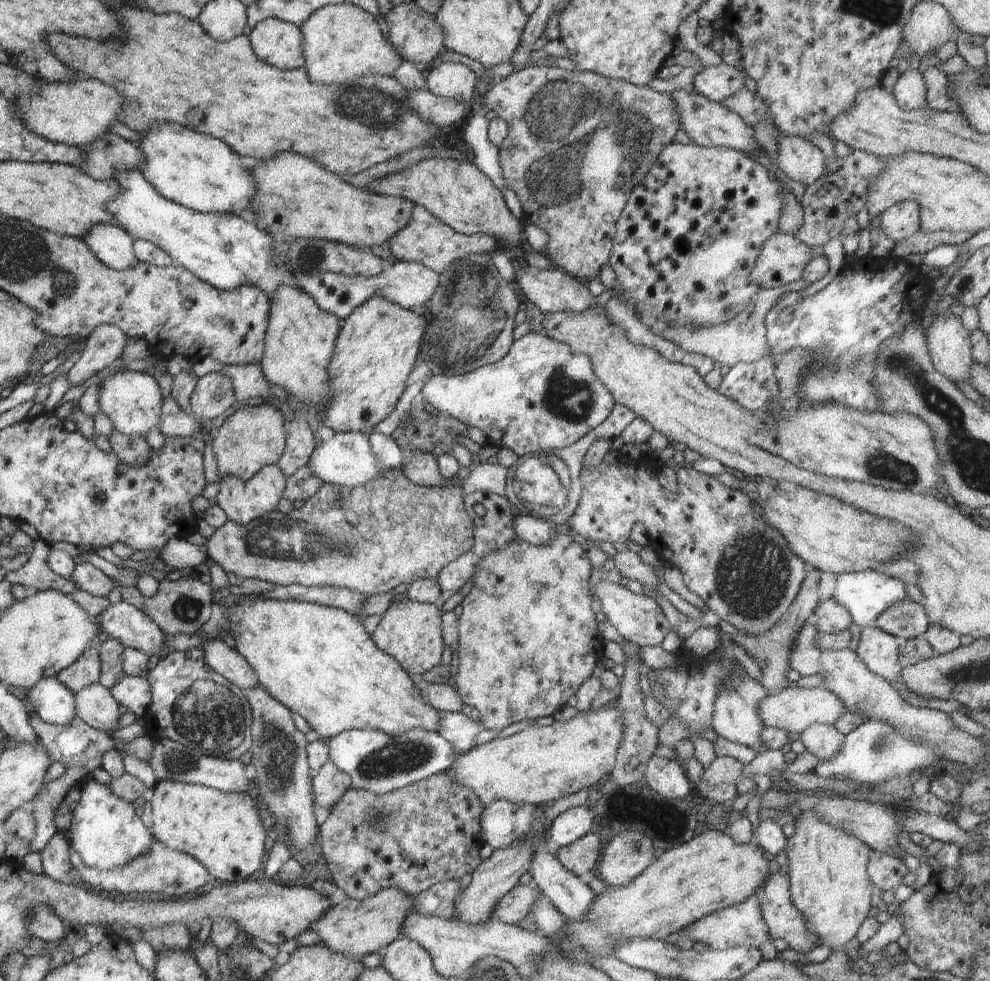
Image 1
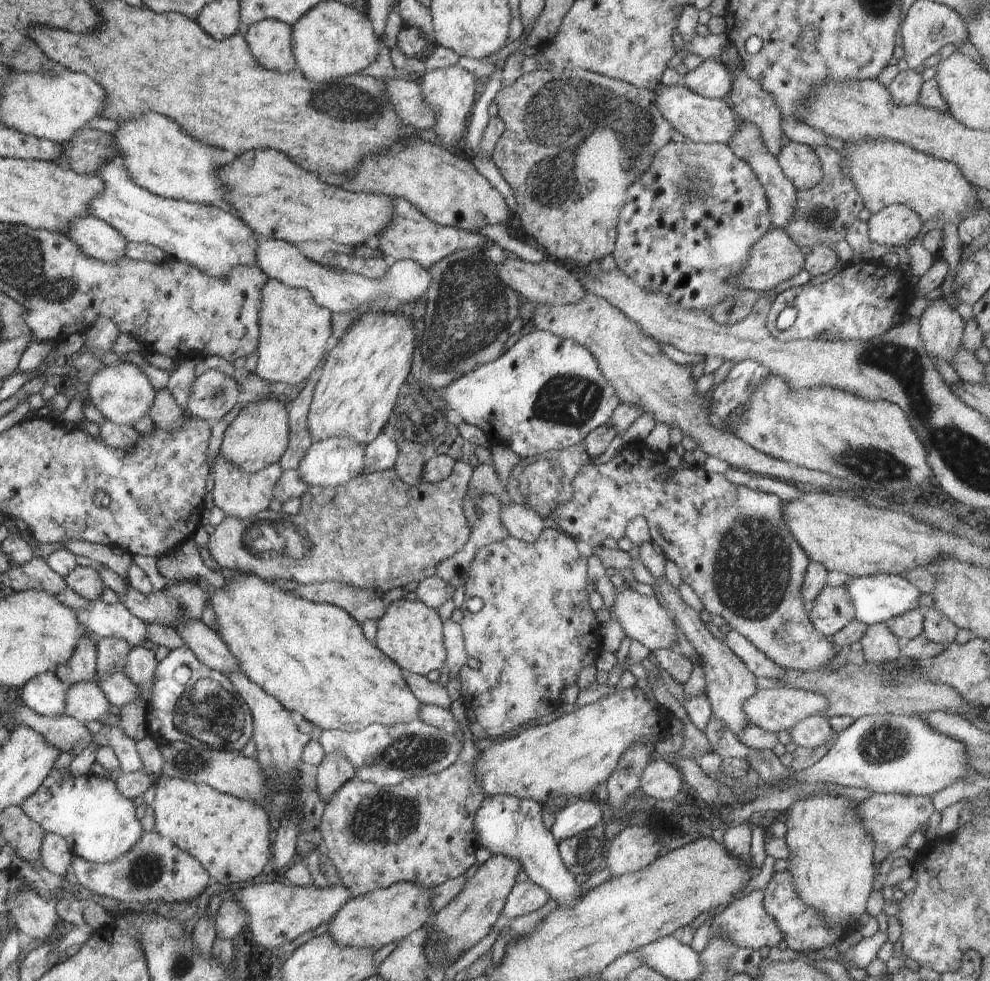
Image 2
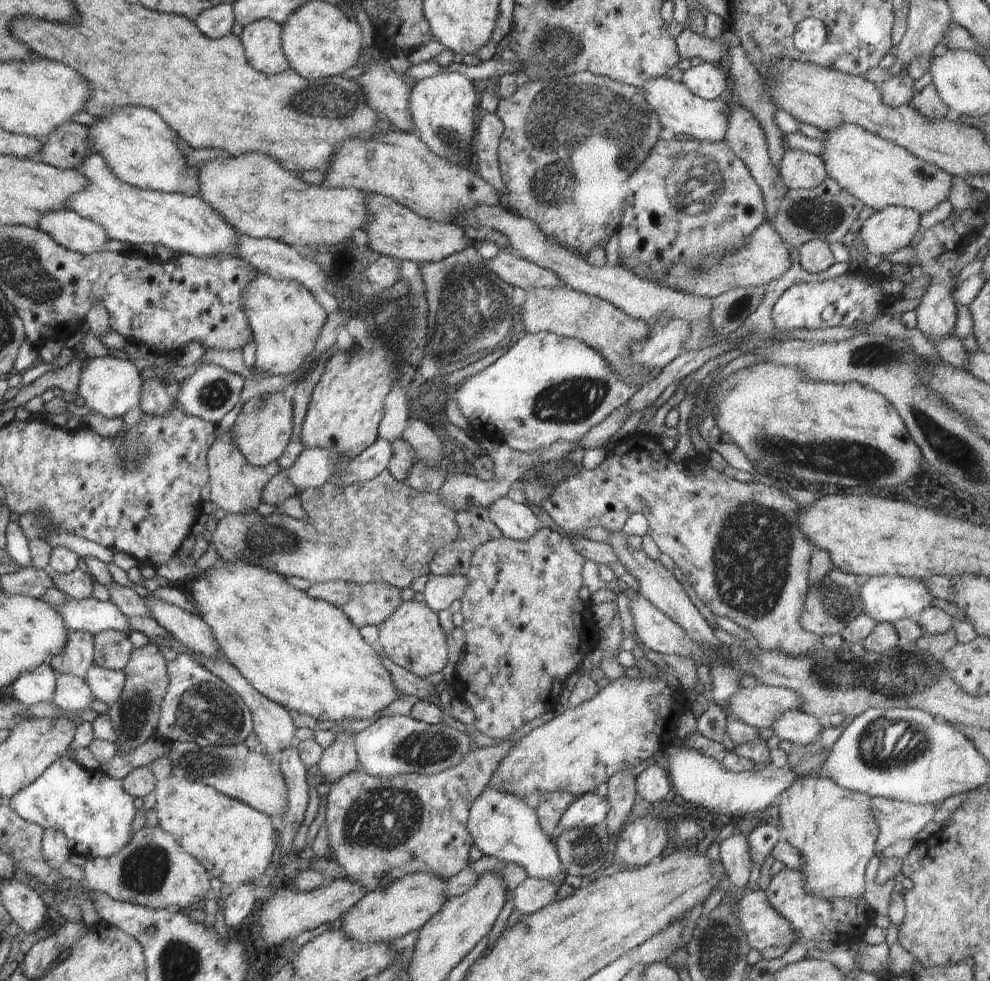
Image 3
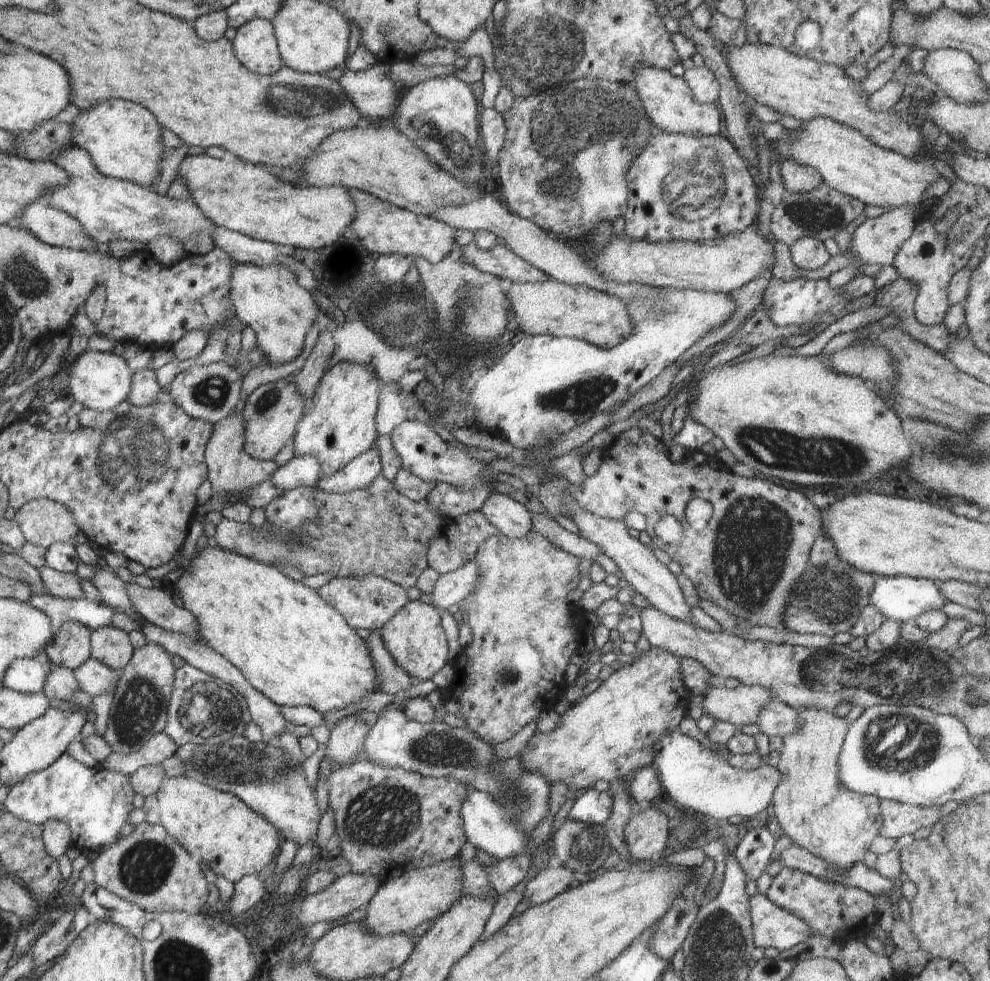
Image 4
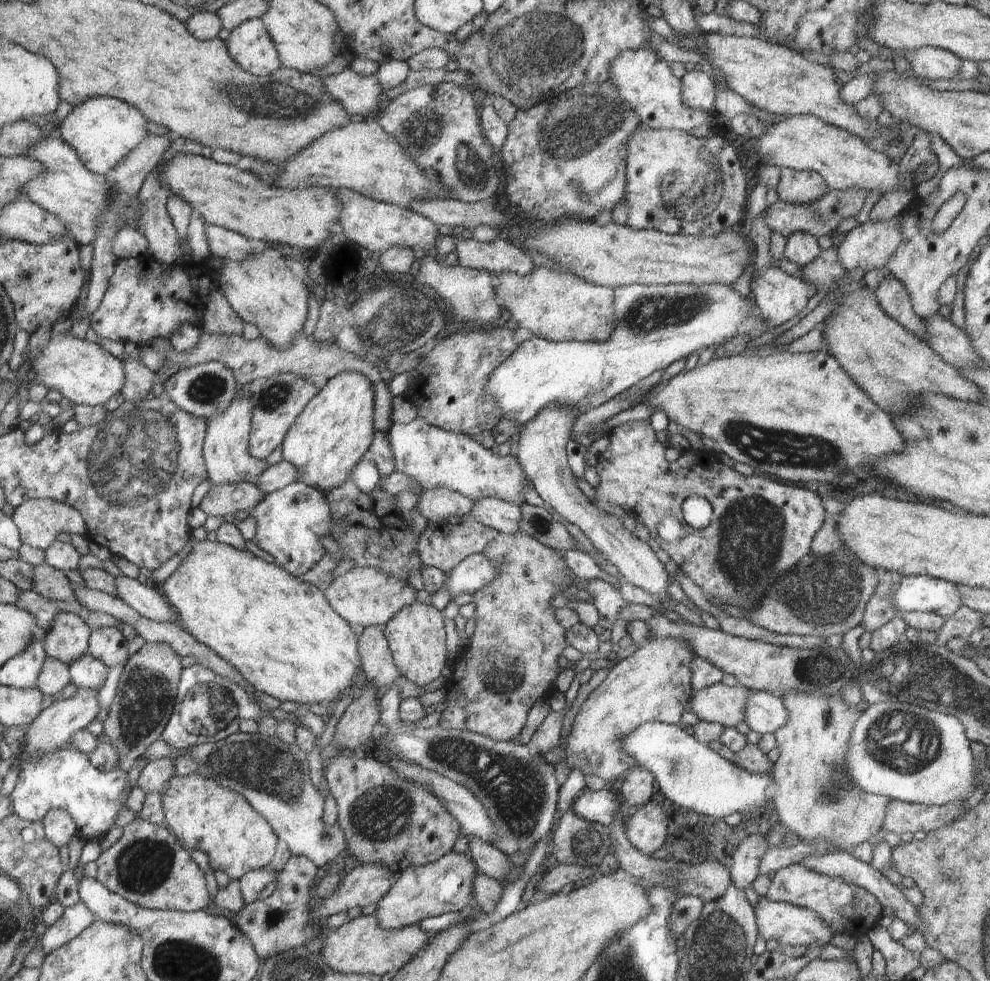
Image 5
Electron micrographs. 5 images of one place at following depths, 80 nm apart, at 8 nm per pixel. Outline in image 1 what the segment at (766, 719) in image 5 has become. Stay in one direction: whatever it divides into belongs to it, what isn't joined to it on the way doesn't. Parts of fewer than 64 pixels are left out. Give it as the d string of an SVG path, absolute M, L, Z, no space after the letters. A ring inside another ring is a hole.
M812 724L799 735L799 742L802 742L806 750L816 756L819 762L832 760L836 754L840 754L840 748L844 746L844 735L833 726Z

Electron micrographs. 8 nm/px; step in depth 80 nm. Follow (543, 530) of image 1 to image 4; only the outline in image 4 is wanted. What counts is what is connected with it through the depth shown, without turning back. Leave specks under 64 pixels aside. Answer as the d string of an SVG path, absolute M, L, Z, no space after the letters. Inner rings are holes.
M505 491L492 493L482 505L480 512L507 537L517 539L532 530L532 514L524 505L514 501Z

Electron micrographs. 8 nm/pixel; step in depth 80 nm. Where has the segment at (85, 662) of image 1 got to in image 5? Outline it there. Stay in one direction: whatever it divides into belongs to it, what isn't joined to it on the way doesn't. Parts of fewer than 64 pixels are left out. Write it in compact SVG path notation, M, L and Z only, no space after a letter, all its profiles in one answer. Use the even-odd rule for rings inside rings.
M56 613L49 629L41 636L48 657L65 665L86 654L92 628L74 613Z

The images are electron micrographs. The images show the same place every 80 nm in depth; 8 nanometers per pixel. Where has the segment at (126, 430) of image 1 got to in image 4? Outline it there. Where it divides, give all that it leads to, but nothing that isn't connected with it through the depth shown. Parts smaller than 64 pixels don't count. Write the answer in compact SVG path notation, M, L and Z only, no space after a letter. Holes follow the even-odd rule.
M86 349L81 355L74 357L67 366L66 393L71 394L74 402L95 411L114 411L118 415L129 415L132 404L127 402L131 389L132 371L120 355L95 349Z

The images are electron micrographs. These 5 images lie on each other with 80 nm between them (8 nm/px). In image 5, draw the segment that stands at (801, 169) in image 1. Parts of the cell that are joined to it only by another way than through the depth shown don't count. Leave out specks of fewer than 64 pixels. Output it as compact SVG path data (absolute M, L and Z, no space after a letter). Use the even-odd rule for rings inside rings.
M779 169L777 173L778 179L774 189L780 201L805 205L819 200L830 190L818 172Z

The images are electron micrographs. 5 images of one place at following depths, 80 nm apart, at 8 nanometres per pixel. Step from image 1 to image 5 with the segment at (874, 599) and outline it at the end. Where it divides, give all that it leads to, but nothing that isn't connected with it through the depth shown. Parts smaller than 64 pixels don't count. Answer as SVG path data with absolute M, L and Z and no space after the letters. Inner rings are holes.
M928 575L905 576L895 589L891 603L898 613L936 613L944 620L956 614L963 600L956 583Z

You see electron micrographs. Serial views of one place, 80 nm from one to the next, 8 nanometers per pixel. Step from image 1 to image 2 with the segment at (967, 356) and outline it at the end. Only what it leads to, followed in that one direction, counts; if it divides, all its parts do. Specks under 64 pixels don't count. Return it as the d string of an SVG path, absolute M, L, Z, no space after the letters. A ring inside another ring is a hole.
M947 282L944 287L943 292L946 293L936 300L930 301L930 305L919 318L919 325L921 339L929 356L943 358L951 364L957 348L960 348L960 345L962 345L964 319L960 317L958 311L945 299L947 296Z

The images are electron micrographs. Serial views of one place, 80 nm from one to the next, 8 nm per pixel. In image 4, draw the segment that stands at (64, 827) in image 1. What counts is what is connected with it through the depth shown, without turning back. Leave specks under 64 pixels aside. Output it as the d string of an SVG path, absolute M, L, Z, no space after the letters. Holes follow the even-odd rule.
M66 752L48 768L31 772L13 784L3 804L9 813L29 823L65 822L70 827L71 846L82 852L102 852L117 843L118 832L134 809L134 795L131 775L109 771L102 766L88 767Z

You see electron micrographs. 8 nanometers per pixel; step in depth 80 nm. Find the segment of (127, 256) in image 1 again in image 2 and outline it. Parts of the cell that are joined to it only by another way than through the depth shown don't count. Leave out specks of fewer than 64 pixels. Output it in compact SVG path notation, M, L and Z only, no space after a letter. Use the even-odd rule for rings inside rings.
M86 215L74 217L63 232L80 250L101 261L117 261L125 256L127 240L106 222Z

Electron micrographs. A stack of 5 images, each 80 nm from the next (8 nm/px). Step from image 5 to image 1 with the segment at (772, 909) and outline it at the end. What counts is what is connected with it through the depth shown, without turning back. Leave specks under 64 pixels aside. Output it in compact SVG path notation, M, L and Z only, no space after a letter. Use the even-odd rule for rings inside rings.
M755 895L750 896L746 902L740 902L740 904L708 914L700 918L700 920L696 920L693 924L686 926L684 932L680 931L679 933L686 934L693 943L703 943L705 948L712 951L727 950L728 948L735 948L736 946L754 946L754 948L760 949L766 942L772 942L772 938L770 938L770 934L768 934L766 930L766 922L764 922L762 916L760 916L760 906L758 906L758 898Z

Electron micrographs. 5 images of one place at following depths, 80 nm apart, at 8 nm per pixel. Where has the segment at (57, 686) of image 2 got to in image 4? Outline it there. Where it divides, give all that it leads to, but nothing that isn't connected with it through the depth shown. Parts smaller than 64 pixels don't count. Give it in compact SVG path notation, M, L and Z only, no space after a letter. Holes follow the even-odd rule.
M44 650L30 658L13 660L3 678L3 686L24 694L42 693L47 674L51 669L50 660Z

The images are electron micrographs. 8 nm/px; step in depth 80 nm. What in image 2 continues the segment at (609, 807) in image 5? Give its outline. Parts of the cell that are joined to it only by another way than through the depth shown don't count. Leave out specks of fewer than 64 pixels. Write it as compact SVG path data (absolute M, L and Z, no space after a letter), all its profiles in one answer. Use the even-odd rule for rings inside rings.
M594 795L577 798L556 815L549 831L557 842L562 842L598 826L605 816L606 811L602 803L597 801Z

